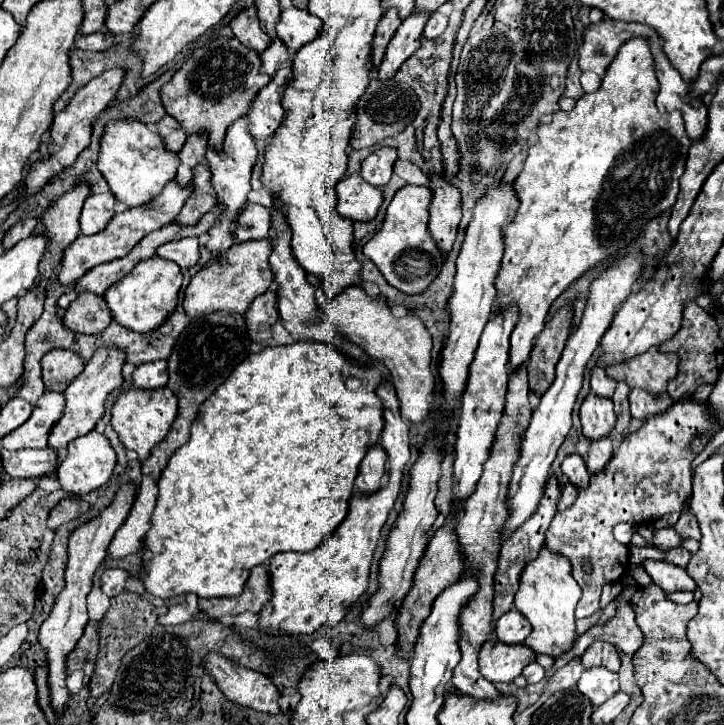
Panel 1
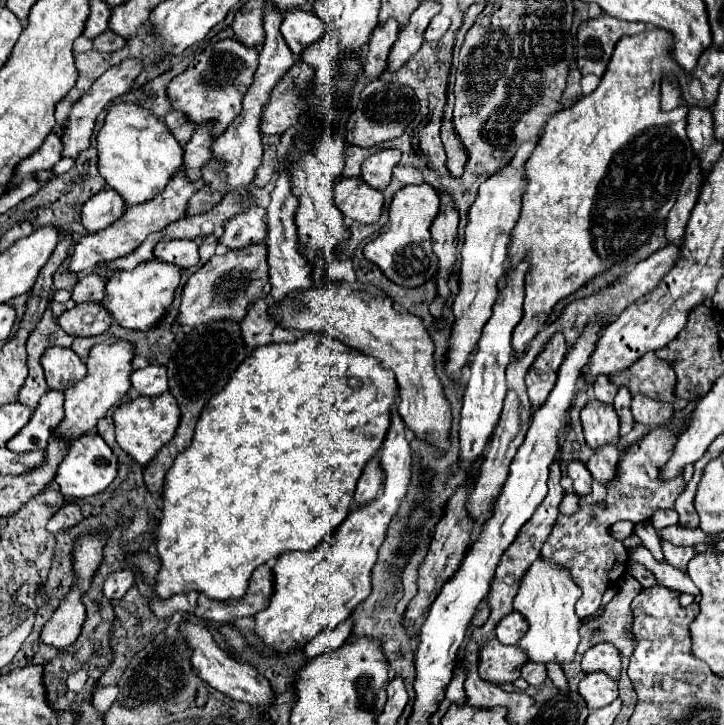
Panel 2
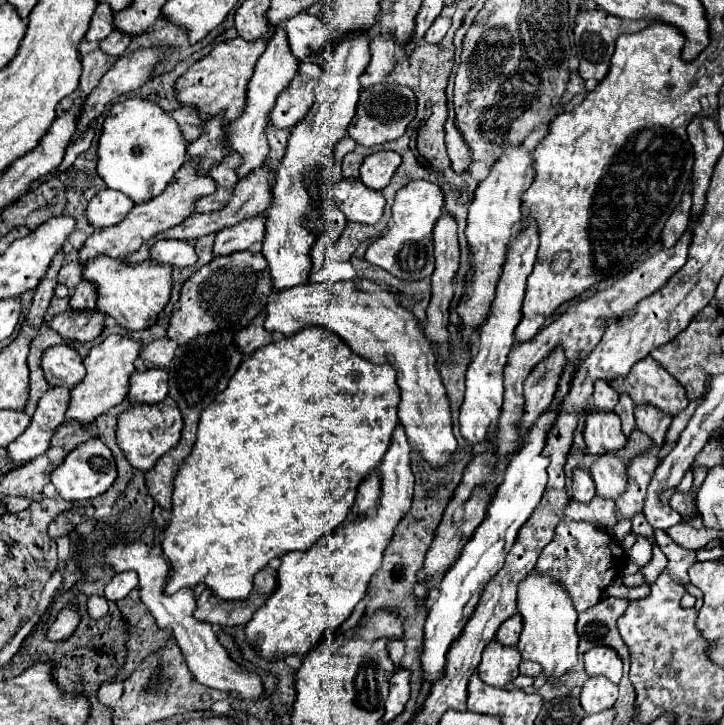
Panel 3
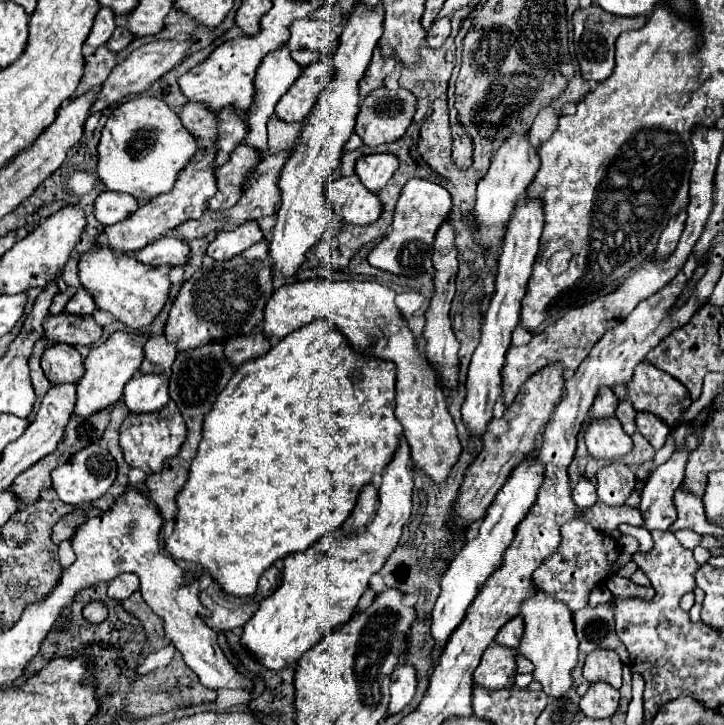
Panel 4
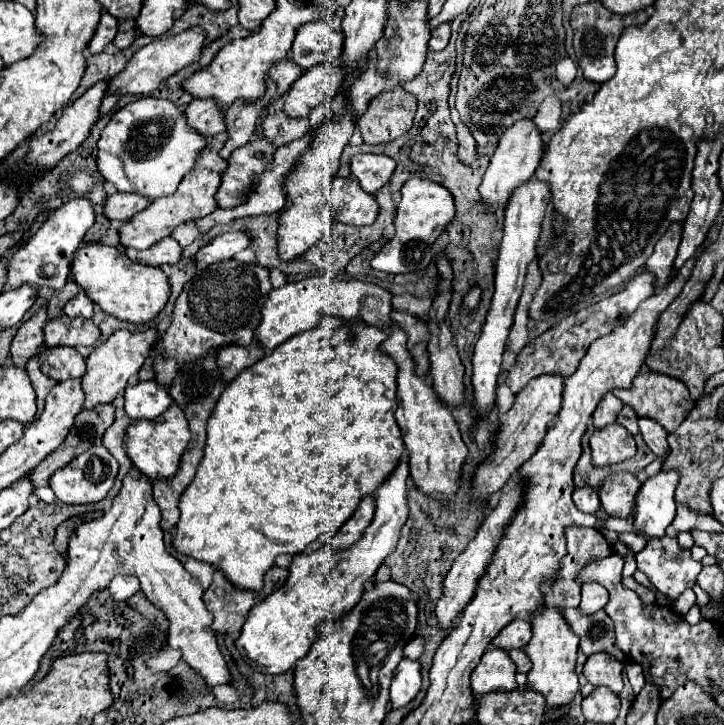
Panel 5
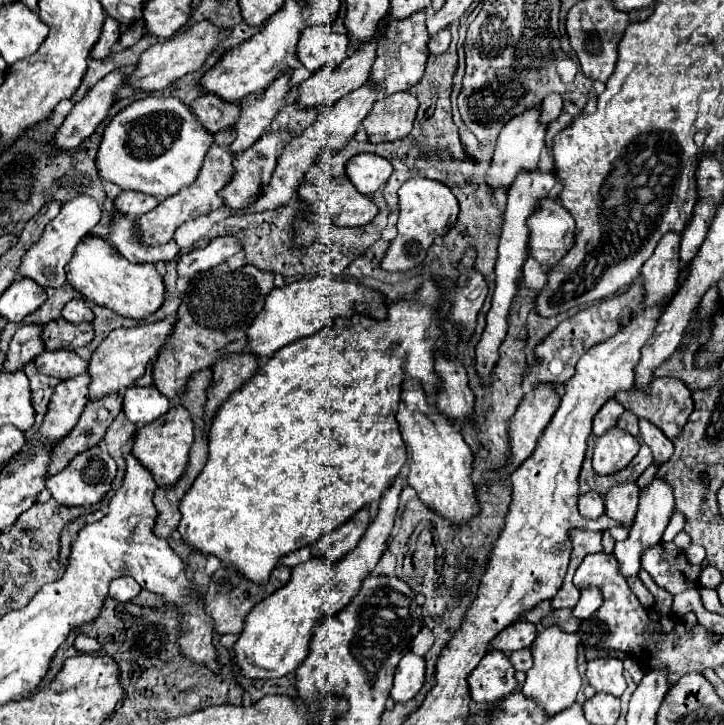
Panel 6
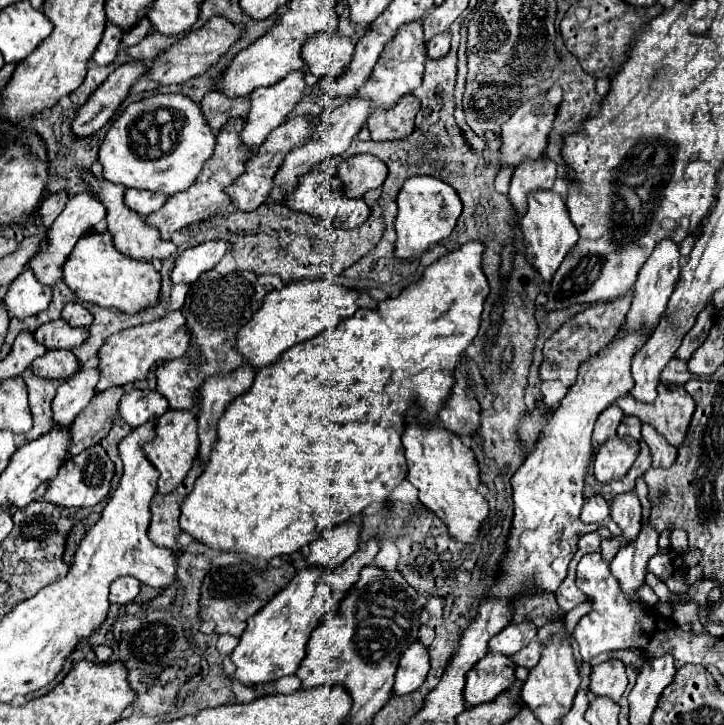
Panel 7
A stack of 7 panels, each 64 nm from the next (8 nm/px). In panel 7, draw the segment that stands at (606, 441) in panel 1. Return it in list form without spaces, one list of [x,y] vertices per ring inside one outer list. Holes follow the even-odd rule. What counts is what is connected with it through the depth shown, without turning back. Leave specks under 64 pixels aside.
[[[636,490],[616,494],[610,502],[610,518],[622,528],[624,540],[634,540],[640,532],[642,506],[636,496]]]

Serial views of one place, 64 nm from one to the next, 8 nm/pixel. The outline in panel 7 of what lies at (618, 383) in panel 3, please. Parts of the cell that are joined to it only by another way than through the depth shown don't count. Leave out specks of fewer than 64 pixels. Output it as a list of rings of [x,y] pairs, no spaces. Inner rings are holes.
[[[658,384],[658,396],[652,404],[634,400],[630,394],[620,396],[616,404],[628,416],[638,416],[642,422],[654,426],[670,444],[680,446],[684,442],[684,432],[694,412],[694,400],[688,396],[684,386],[678,384]]]

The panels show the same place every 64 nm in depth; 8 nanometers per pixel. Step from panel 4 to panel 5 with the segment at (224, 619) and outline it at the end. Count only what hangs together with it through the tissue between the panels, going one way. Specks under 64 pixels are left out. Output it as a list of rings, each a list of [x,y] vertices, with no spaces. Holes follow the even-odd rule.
[[[214,572],[212,586],[202,596],[206,608],[212,612],[214,632],[236,632],[248,618],[250,608],[260,602],[258,592],[240,592],[228,584],[220,572]]]

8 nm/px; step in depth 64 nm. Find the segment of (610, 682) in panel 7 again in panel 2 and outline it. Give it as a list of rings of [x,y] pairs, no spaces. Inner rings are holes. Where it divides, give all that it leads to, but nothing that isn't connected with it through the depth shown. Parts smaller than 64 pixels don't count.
[[[602,642],[586,650],[582,656],[582,668],[584,672],[606,672],[614,680],[620,678],[620,652],[614,644]]]

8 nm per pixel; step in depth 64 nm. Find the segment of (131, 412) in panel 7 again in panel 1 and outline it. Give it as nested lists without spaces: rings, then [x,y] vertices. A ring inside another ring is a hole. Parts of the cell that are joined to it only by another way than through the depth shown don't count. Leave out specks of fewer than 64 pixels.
[[[154,360],[154,362],[144,362],[140,366],[136,366],[132,380],[136,388],[148,388],[148,390],[156,390],[168,384],[168,364],[166,360]]]

